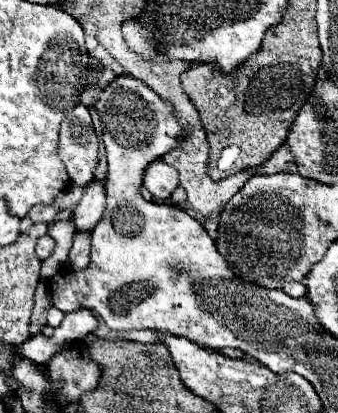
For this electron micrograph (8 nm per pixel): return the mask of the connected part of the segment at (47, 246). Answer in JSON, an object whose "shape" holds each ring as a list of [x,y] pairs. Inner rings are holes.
{"shape":[[[43,235],[43,237],[37,241],[37,255],[39,255],[41,261],[47,259],[47,257],[53,253],[53,249],[55,249],[55,241],[53,241],[49,235]]]}

